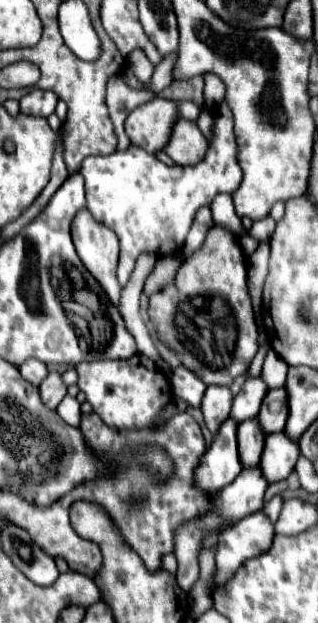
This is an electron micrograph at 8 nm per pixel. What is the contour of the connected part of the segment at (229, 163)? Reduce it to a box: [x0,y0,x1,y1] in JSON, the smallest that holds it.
[80,101,242,287]

